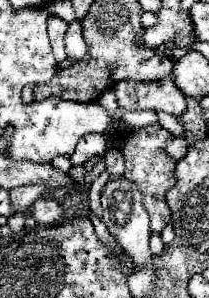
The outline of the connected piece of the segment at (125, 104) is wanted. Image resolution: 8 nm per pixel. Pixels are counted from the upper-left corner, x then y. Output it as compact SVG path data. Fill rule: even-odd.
M173 74L157 82L135 82L123 80L115 84L117 104L125 110L155 110L181 116L187 108L185 94L177 90Z

